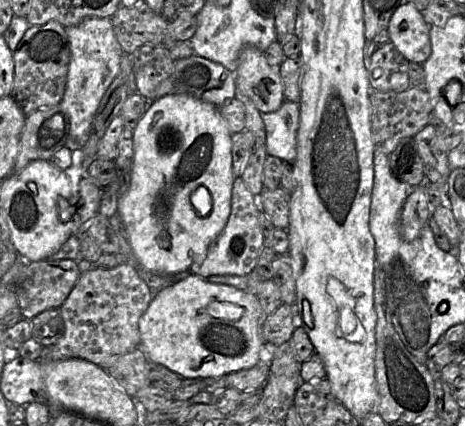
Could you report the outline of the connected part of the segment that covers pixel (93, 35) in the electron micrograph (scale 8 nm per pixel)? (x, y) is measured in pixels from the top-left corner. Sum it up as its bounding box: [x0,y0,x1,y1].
[60,18,124,152]

